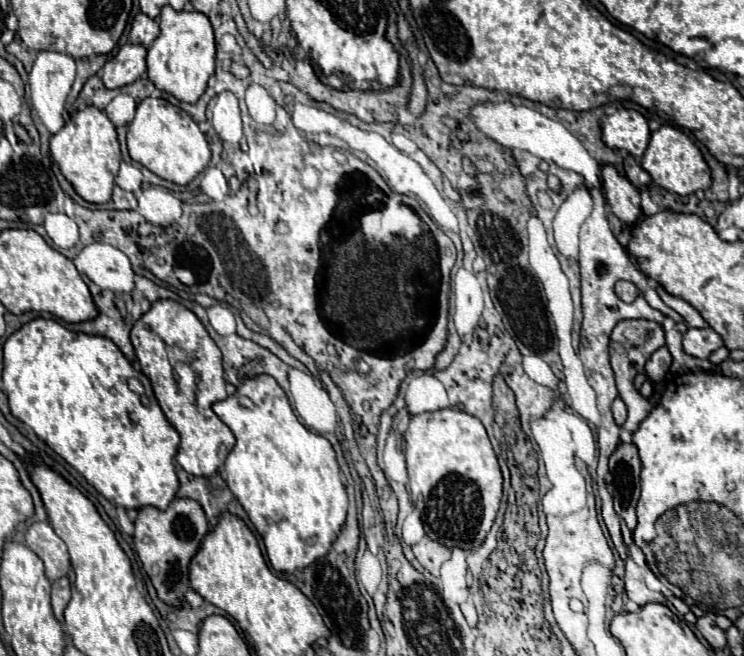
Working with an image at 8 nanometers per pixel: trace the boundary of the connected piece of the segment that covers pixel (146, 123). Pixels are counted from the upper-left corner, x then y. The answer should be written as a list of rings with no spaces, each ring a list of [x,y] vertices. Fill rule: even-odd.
[[[149,97],[137,105],[135,119],[129,123],[127,149],[133,161],[141,163],[161,179],[173,181],[177,185],[189,183],[197,173],[201,173],[211,159],[211,151],[205,135],[197,123],[179,107],[171,105],[167,99]]]

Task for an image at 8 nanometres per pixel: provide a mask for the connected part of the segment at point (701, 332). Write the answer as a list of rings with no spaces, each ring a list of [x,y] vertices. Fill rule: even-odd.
[[[687,329],[683,335],[683,349],[687,355],[697,359],[707,359],[715,349],[723,345],[721,337],[713,329]]]

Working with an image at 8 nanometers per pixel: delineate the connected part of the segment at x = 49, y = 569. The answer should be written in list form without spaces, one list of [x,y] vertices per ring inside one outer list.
[[[37,521],[27,527],[25,543],[31,551],[39,555],[45,563],[45,575],[49,581],[65,577],[69,573],[69,553],[61,537],[55,535],[53,527],[47,521]]]

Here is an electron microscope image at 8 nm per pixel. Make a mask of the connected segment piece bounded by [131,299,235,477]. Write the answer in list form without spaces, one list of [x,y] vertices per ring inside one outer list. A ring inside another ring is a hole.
[[[173,299],[151,303],[151,309],[135,321],[131,343],[141,363],[141,371],[151,379],[165,417],[179,431],[181,443],[175,461],[191,475],[209,477],[217,473],[235,445],[231,431],[227,431],[223,421],[211,411],[215,401],[227,397],[219,347],[197,315]]]

